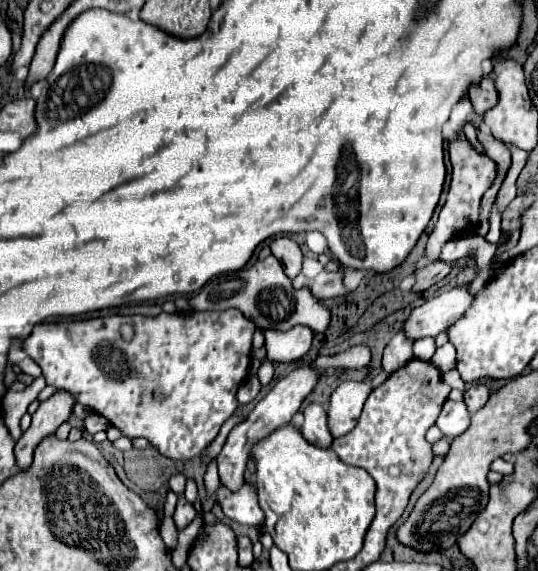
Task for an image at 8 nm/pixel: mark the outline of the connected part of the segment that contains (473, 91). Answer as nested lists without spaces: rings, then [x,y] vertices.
[[[485,76],[479,84],[469,86],[469,100],[479,116],[483,116],[489,108],[497,104],[497,90],[491,76]]]

